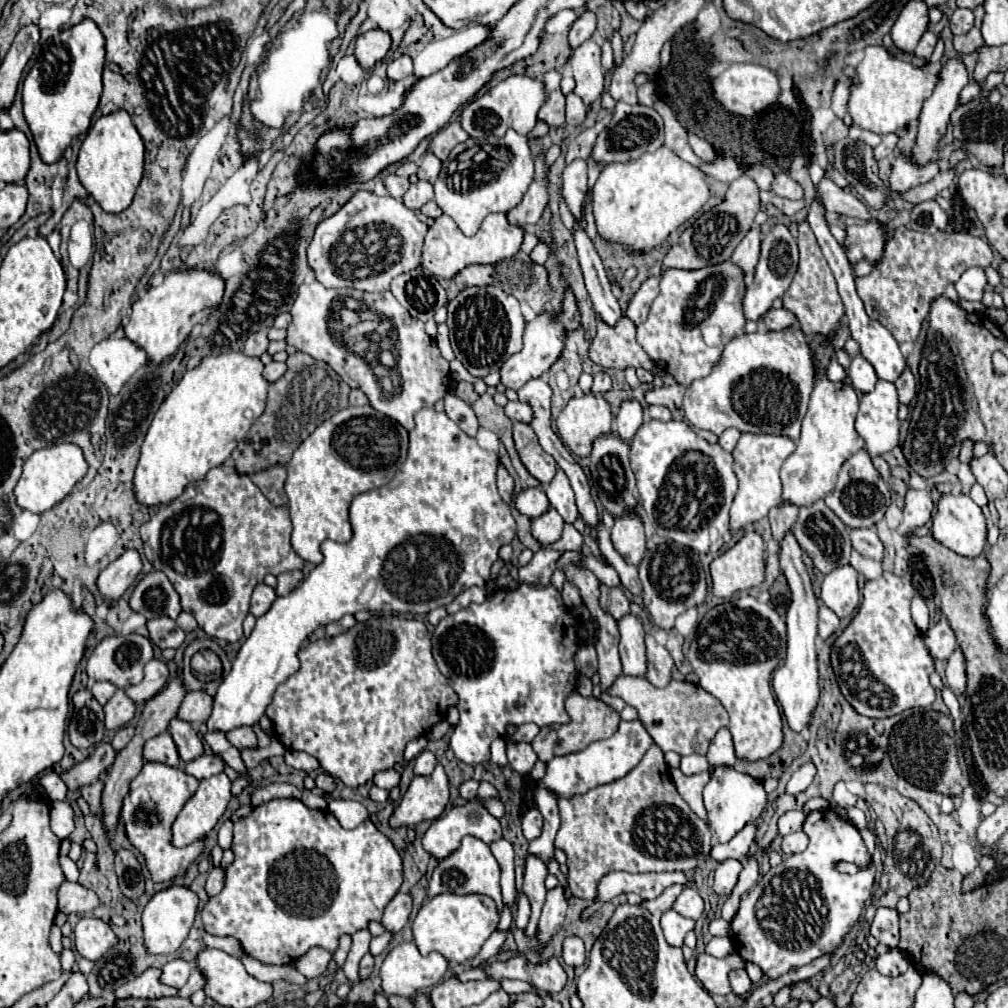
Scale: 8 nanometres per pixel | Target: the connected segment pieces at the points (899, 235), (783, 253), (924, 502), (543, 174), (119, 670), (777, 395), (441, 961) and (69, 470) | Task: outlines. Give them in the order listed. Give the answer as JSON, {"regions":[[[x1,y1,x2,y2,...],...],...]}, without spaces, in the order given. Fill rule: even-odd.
{"regions":[[[899,226,889,238,883,258,873,264,869,276,857,278,857,292,867,314,881,322,897,342,915,342,921,322,927,318,931,302,943,294,947,282,955,282,971,266,989,266,993,260,991,246,967,232,921,234]],[[781,224,773,226,761,242,761,258,759,258,759,264,755,268,755,280,747,288,747,294,743,298,745,320,757,322,771,308,773,300,785,294,785,290,789,288,789,284,793,282,793,276,797,272,797,260,799,260,797,240,791,236,789,228,785,228]],[[909,490,905,498,905,508,903,508,903,520,897,528,901,536,907,536,915,532,919,526,923,526,933,512,933,500,927,490]],[[539,156,535,160,535,182,525,192,521,204,507,214,511,226,527,228,531,224,537,224,537,220,541,218,541,212,543,212,543,208,547,204,545,178,547,178,547,170,543,166,543,156]],[[139,634,129,636,109,636,97,644,97,648,87,658,87,674,91,680,107,680,113,682,117,688,127,688,131,684,141,682,143,678,143,666,153,658,153,646,149,638]],[[789,326,779,332,767,330,767,332,743,334,725,346,721,364,717,364,717,368,713,368,713,372,707,378,695,380,691,386,687,386,683,396,685,418,695,428,709,430,717,436,721,436,725,428,737,428,741,432,775,434,775,436,787,436,795,440,799,438,801,420,809,406,809,396,815,384,815,376,817,376,815,354,801,328]],[[403,942,403,944,395,946,387,954,387,958,385,958,383,966,381,966,381,988,389,996,395,994,395,996,411,998,415,992,425,990,425,988,431,988,433,984,439,984,441,978,445,976,447,968,449,968,449,962,445,960,443,954,431,952,427,956,423,956,419,952,419,948,415,946,415,942]],[[65,442,65,444,55,444,51,448,43,448,43,450,35,450,23,466,23,474,15,486,15,496,17,496,17,504,29,512,37,512,43,514,47,510,51,510,55,504,59,504,73,488,77,482,81,482,81,478,87,474,87,460,83,456,83,450,77,444]]]}

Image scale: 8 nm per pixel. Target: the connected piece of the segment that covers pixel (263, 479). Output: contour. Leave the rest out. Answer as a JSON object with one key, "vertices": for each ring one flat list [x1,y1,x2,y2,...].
{"vertices":[[273,466,267,468,265,472,253,474,251,480,253,484,265,494,265,498,273,504,273,506,285,506,287,504,287,496,283,492,283,484,285,484,285,466]]}

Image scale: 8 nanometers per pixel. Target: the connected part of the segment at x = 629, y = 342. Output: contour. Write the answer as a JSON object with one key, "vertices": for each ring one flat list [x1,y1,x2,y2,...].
{"vertices":[[597,316,597,334,589,346,589,358,603,368,645,368,653,370,653,360,635,340,635,324,621,316,615,326,609,326]]}

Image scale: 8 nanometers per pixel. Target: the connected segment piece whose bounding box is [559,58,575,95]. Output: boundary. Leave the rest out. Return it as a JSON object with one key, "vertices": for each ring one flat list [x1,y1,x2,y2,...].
{"vertices":[[569,58,565,60,565,66,563,66,563,72,559,73,561,73,561,75,563,76,560,83,562,92,565,95,572,93,575,88,575,81,572,75,571,66,569,64]]}

